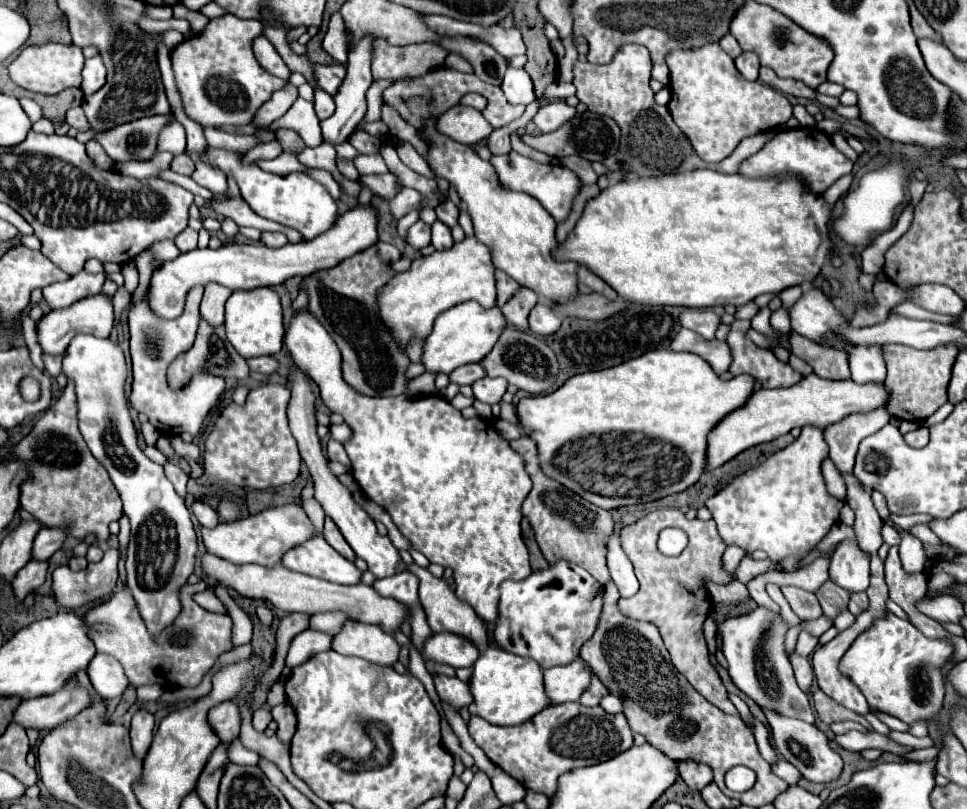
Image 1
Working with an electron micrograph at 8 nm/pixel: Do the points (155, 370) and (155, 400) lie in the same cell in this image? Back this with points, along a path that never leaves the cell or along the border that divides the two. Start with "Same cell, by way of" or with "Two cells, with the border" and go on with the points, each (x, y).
Same cell, by way of (154, 385)

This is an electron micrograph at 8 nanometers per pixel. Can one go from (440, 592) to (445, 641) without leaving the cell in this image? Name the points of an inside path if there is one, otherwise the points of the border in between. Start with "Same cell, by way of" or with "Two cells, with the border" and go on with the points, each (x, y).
Two cells, with the border (433, 633), (440, 633), (446, 631), (468, 637), (470, 640), (472, 640), (472, 642), (474, 642), (475, 645), (481, 647), (482, 650)

